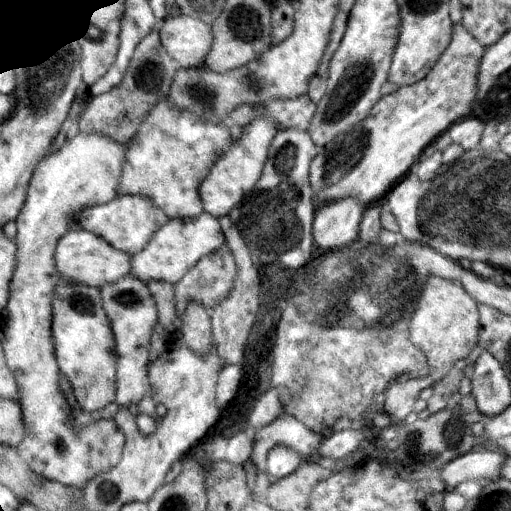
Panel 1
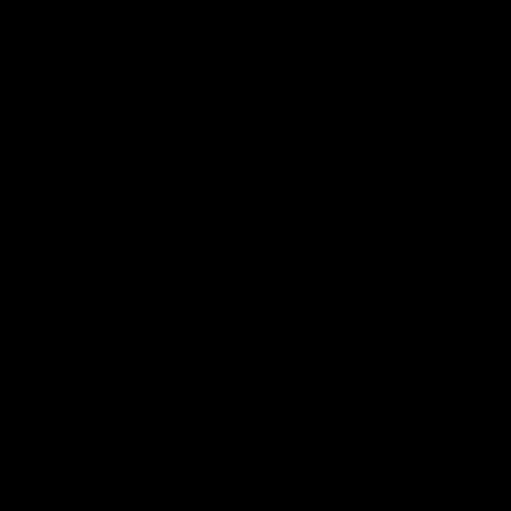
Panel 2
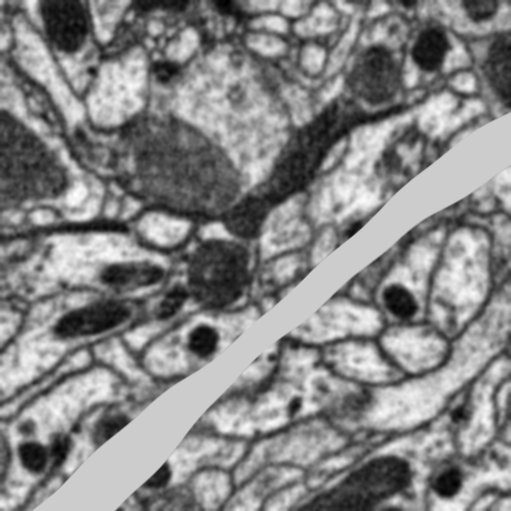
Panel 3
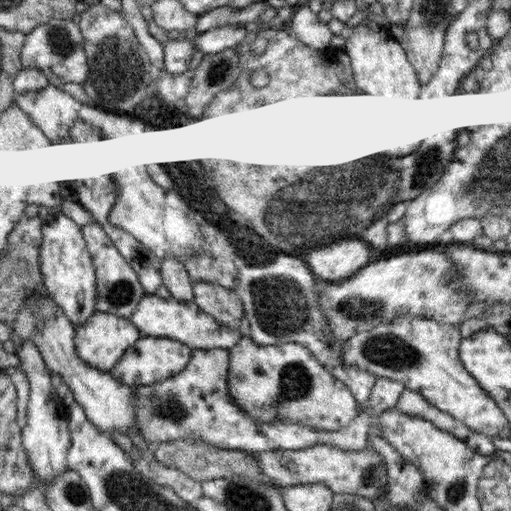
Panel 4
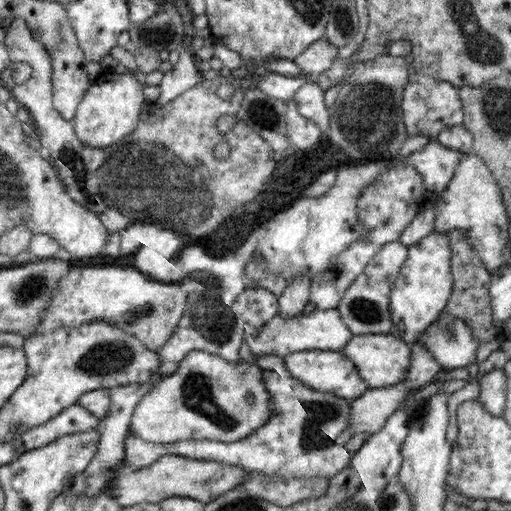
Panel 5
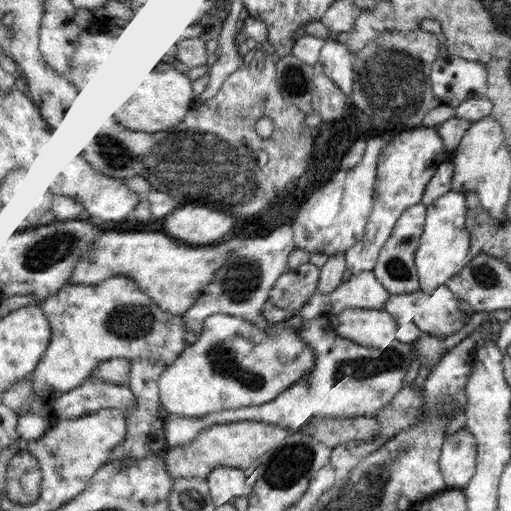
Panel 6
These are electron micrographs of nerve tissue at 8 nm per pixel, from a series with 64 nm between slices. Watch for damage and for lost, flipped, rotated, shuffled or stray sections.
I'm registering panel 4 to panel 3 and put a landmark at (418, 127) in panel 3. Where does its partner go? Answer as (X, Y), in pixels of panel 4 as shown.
(79, 123)

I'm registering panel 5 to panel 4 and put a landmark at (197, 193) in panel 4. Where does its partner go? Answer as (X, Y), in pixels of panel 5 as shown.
(275, 197)

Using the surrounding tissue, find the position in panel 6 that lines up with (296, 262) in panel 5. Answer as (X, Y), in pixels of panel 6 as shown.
(336, 233)

